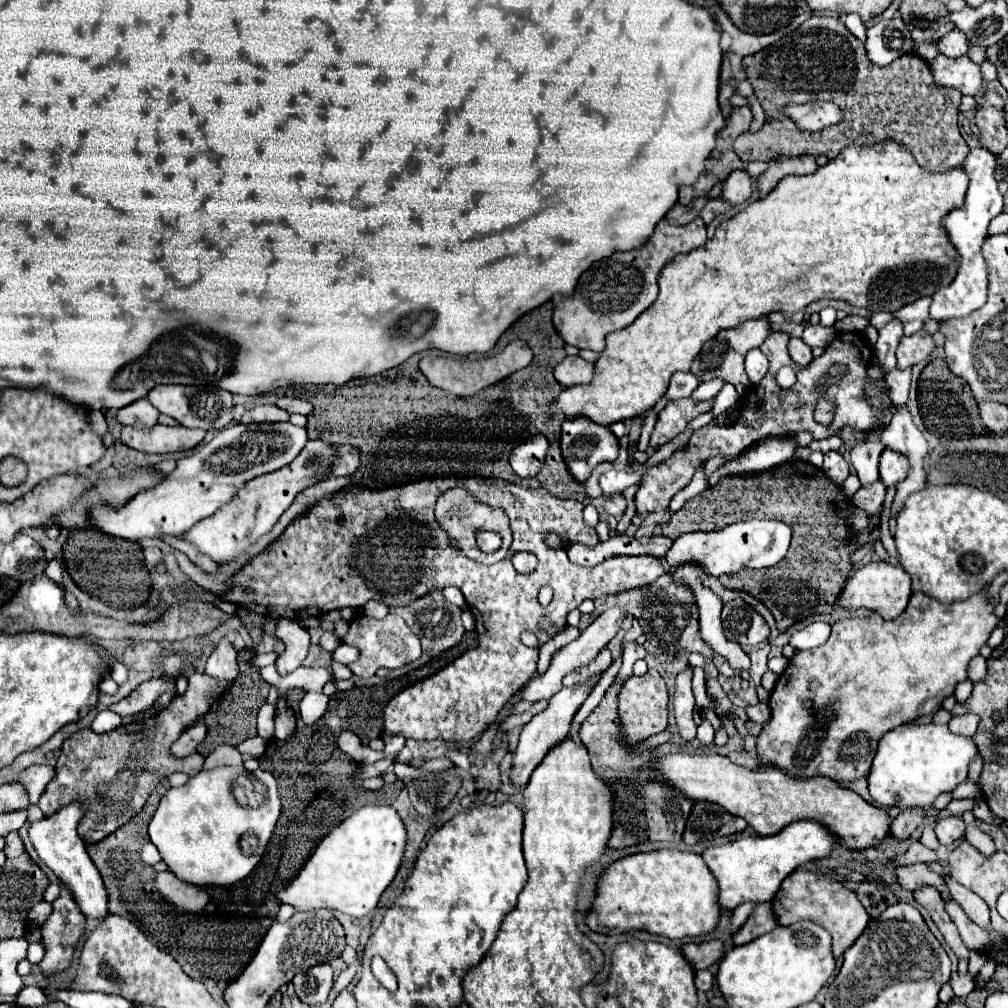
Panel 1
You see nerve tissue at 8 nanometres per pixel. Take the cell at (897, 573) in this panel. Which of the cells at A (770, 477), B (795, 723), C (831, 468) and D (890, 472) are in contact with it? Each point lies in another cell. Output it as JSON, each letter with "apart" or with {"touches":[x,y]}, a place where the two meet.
{"A":{"touches":[842,587]},"B":{"touches":[894,617]},"C":"apart","D":"apart"}

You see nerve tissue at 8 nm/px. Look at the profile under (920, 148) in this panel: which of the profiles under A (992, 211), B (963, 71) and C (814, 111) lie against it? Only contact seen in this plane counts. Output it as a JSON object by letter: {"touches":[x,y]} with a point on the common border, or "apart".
{"A":{"touches":[965,156]},"B":{"touches":[941,86]},"C":{"touches":[809,102]}}

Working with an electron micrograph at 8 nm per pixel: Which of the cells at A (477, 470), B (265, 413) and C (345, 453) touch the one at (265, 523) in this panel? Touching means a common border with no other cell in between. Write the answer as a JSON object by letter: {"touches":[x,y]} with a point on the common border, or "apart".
{"A":{"touches":[323,440]},"B":"apart","C":{"touches":[337,456]}}

